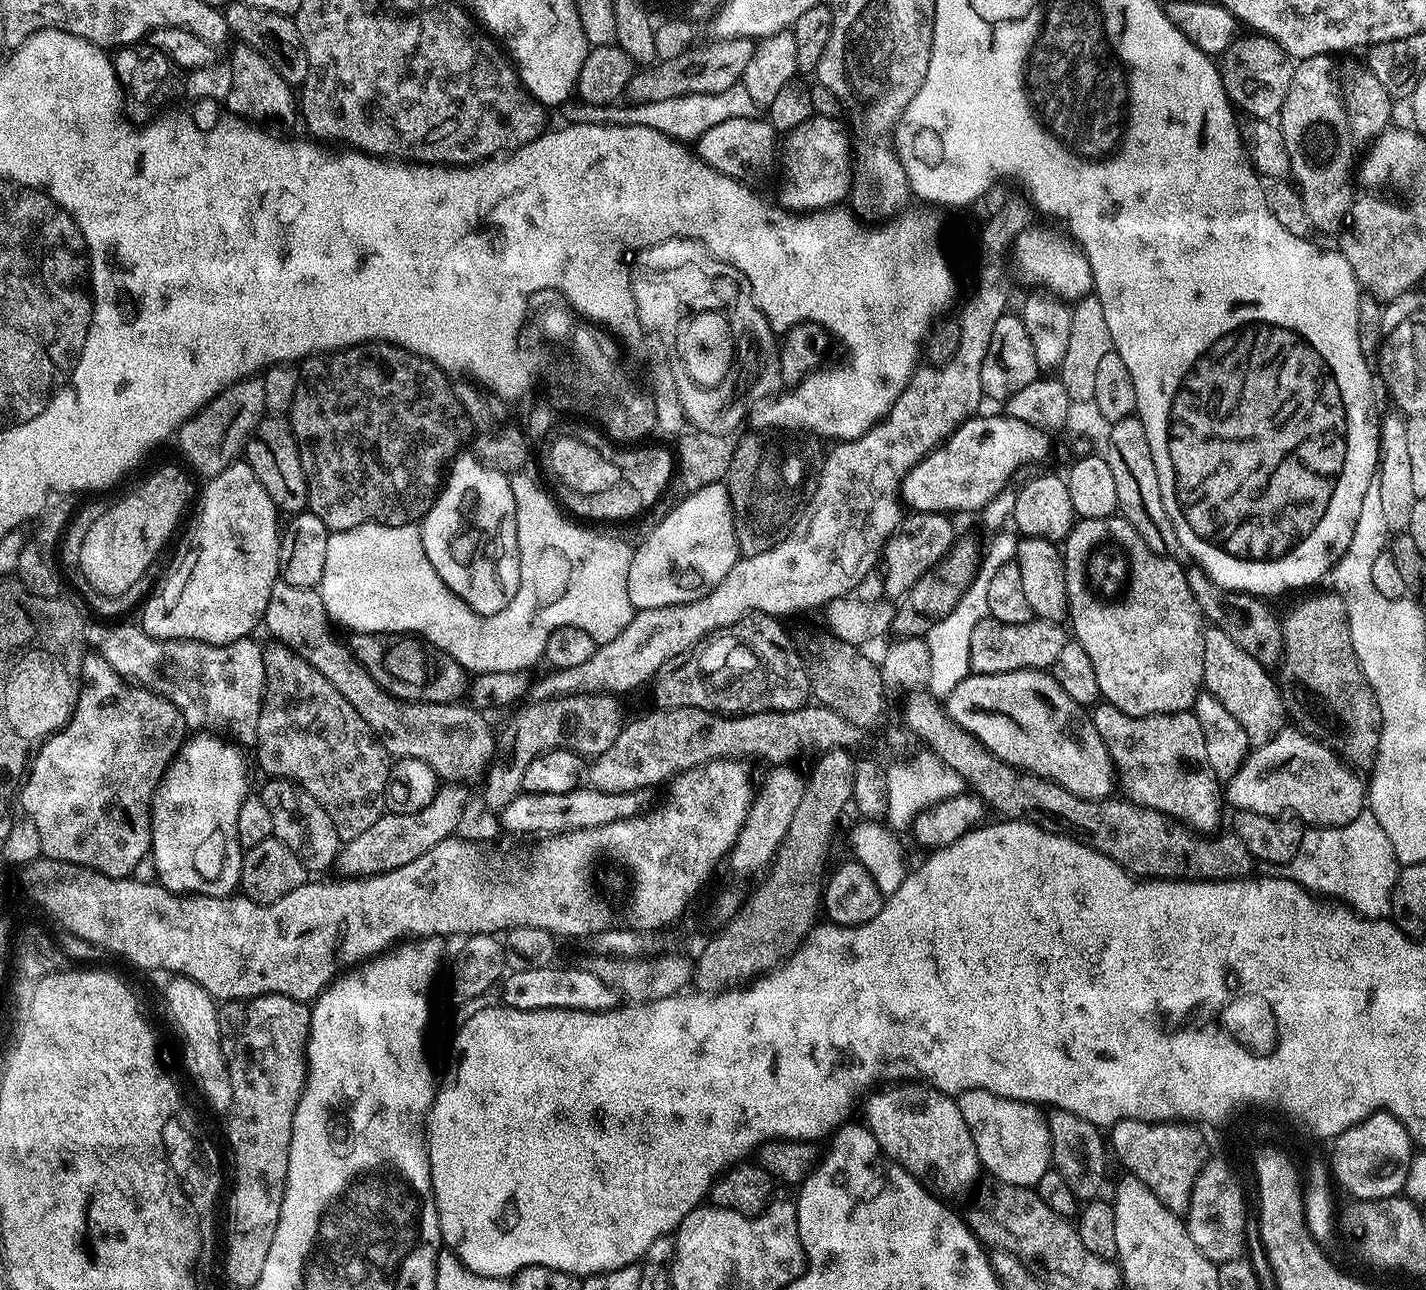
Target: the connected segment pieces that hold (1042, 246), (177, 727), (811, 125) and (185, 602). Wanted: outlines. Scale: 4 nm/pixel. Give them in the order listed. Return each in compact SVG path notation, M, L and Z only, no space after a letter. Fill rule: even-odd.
M1029 226L1016 237L1014 252L1020 255L1020 264L1024 267L1024 276L1041 284L1053 297L1064 302L1077 302L1093 291L1094 281L1090 262L1083 248L1079 247L1071 235L1055 232L1052 228Z
M103 654L88 656L80 664L80 676L82 683L78 688L76 697L76 709L72 712L72 718L60 731L54 733L45 740L44 745L36 753L30 771L18 793L18 801L24 807L23 815L38 826L40 835L40 851L47 859L70 862L78 866L93 868L95 872L101 872L107 876L118 876L121 878L131 877L132 871L144 856L149 855L152 847L152 796L156 793L156 787L160 785L160 779L164 771L172 763L176 753L180 751L180 745L186 739L186 725L184 715L175 708L169 700L164 699L159 691L147 692L144 688L131 688L129 681L121 673L110 666L110 662Z
M813 114L794 126L783 137L784 181L780 184L779 203L797 213L807 214L839 205L849 199L852 190L854 144L844 133L841 121Z
M237 462L222 470L222 474L211 477L207 481L204 493L200 496L200 513L196 516L196 529L192 532L193 548L184 556L184 561L173 570L168 576L168 581L161 586L160 592L156 592L144 604L144 613L138 619L139 627L144 629L147 636L152 636L156 640L196 640L199 644L229 644L235 640L243 640L253 635L252 631L261 627L266 602L270 602L270 590L278 582L280 575L280 538L282 535L281 525L276 525L278 509L275 502L266 494L266 486L258 482L252 467L246 462Z

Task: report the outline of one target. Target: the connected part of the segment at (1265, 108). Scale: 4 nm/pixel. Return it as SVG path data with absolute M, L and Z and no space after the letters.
M1261 34L1247 35L1237 35L1229 48L1219 57L1218 67L1222 86L1233 105L1241 113L1245 112L1245 117L1271 121L1280 115L1280 107L1290 90L1294 64L1288 53L1271 37Z

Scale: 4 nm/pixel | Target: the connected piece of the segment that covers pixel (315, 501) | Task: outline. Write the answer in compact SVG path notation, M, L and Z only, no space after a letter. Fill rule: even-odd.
M356 344L352 348L341 348L338 352L326 352L309 356L299 365L298 390L294 390L294 402L290 413L292 433L298 446L298 454L302 458L302 470L306 474L306 486L308 487L307 511L312 512L328 528L329 533L345 532L351 528L357 528L363 524L389 524L390 526L402 526L403 524L416 524L423 521L424 515L432 509L432 503L440 495L441 487L446 479L446 469L457 456L461 455L460 448L469 443L468 431L474 428L471 420L464 413L464 407L456 397L456 389L453 381L446 375L443 368L437 364L431 364L416 356L413 352L407 352L396 344Z

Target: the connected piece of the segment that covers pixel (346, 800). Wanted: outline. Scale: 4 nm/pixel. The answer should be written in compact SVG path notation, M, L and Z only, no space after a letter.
M279 642L265 643L263 649L264 705L260 711L256 735L254 737L254 745L256 744L256 760L260 763L261 770L265 772L263 774L265 777L289 780L300 788L307 790L310 794L310 798L314 798L326 811L326 814L329 815L330 820L334 824L334 828L338 832L341 843L348 843L354 838L358 838L367 827L372 826L386 810L384 789L388 786L388 777L390 775L390 757L388 751L384 749L380 739L372 733L370 726L366 722L362 722L362 714L358 714L358 710L354 710L354 706L350 706L350 702L346 702L346 698L342 698L342 694L338 694L338 690L334 690L334 686L330 686L330 682L326 682L326 678L322 678L322 674L318 674L318 670L314 670L314 666L310 666L308 660L303 660L297 652L290 650L285 644Z

